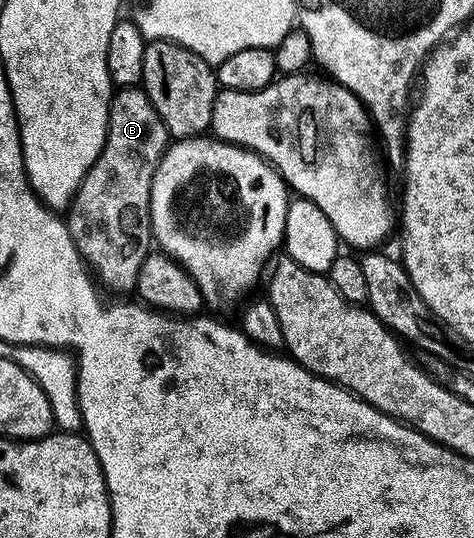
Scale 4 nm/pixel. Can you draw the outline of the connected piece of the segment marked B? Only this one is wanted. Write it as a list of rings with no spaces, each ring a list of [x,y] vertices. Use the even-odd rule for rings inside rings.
[[[143,86],[122,87],[113,94],[104,148],[83,172],[80,186],[70,199],[72,208],[66,214],[72,244],[105,292],[131,292],[138,281],[142,261],[146,261],[153,246],[148,198],[156,167],[169,142],[168,129]]]

